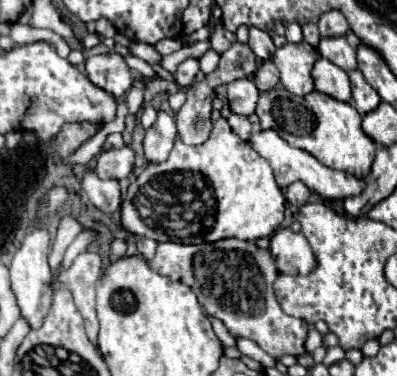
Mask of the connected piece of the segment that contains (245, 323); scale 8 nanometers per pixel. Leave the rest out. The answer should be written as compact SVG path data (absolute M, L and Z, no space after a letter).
M238 238L198 246L164 242L158 244L156 256L150 260L150 268L164 274L164 260L168 260L168 254L172 254L174 258L172 264L178 264L182 270L180 280L186 286L194 288L198 302L204 306L206 314L222 320L234 338L254 340L272 358L280 358L286 354L306 354L306 322L282 312L272 288L278 276L278 268L268 250L262 250L254 242L244 242Z

